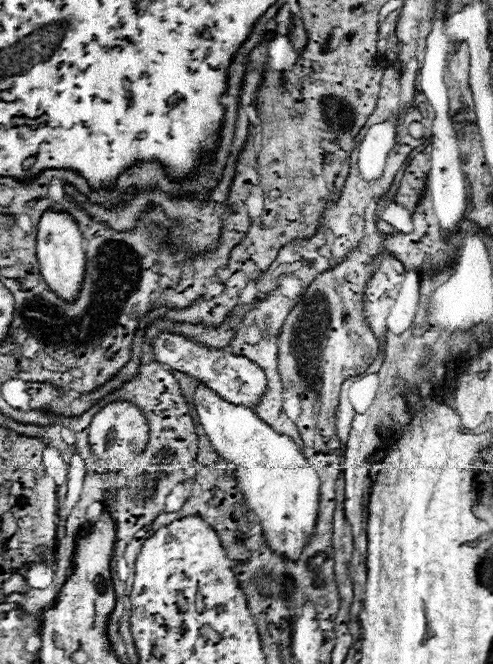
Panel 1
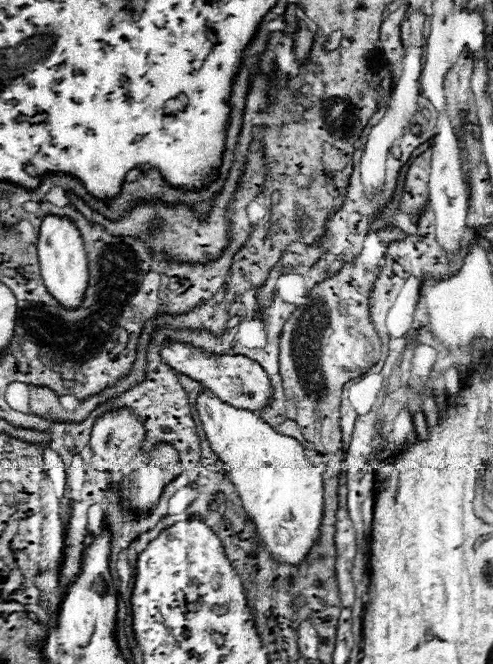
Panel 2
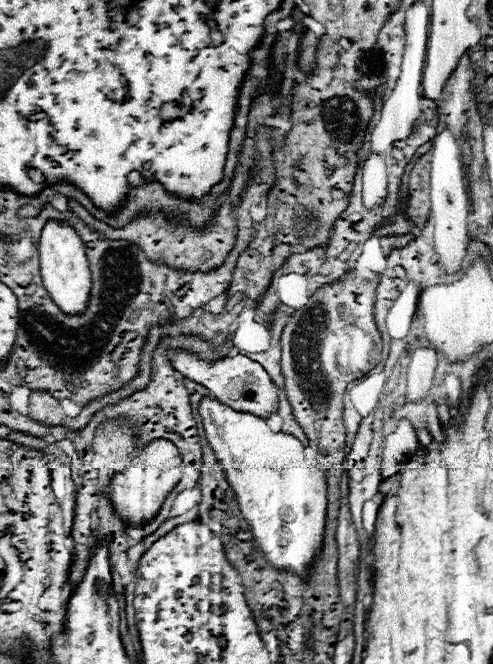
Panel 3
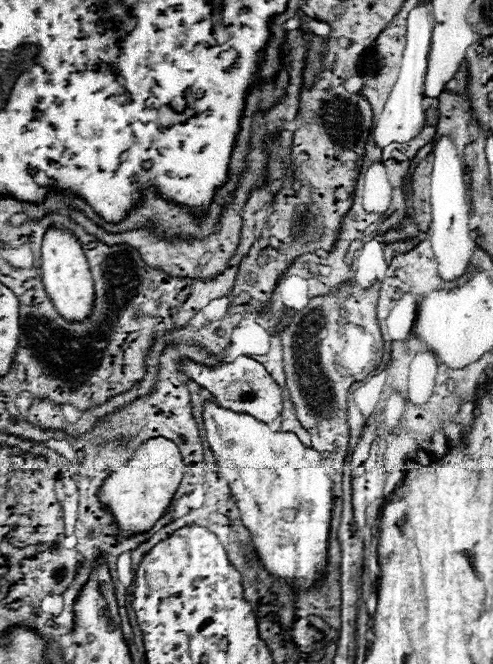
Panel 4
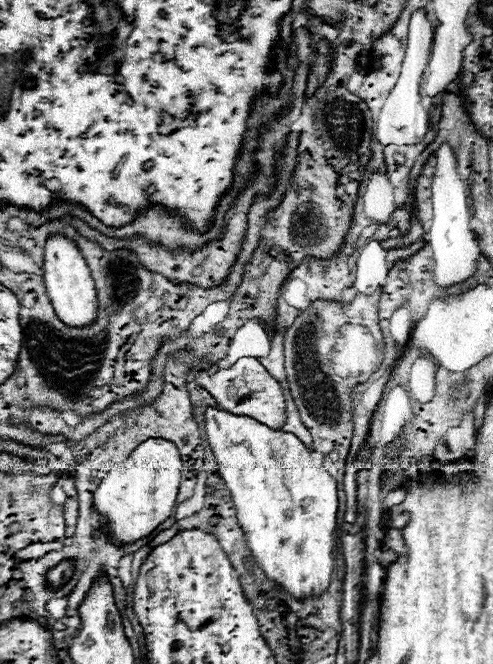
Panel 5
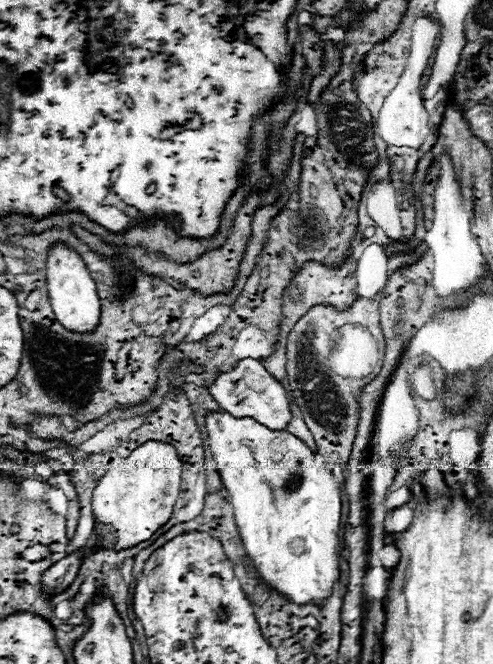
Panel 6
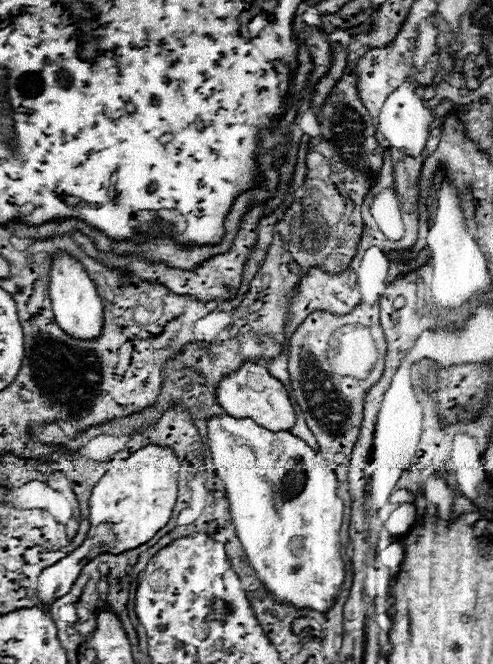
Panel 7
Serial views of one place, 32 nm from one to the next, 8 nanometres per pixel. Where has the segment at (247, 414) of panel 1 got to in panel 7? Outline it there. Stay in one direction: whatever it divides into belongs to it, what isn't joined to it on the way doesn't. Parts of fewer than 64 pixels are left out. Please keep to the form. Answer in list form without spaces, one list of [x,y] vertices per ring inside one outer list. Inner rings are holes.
[[[230,414],[208,418],[208,446],[216,474],[222,478],[228,492],[232,520],[236,534],[242,542],[250,566],[258,578],[280,602],[294,604],[298,608],[314,608],[324,612],[344,580],[342,560],[342,516],[344,504],[338,494],[338,480],[334,470],[320,460],[304,440],[290,432],[272,432],[258,426],[250,418],[232,418]]]

